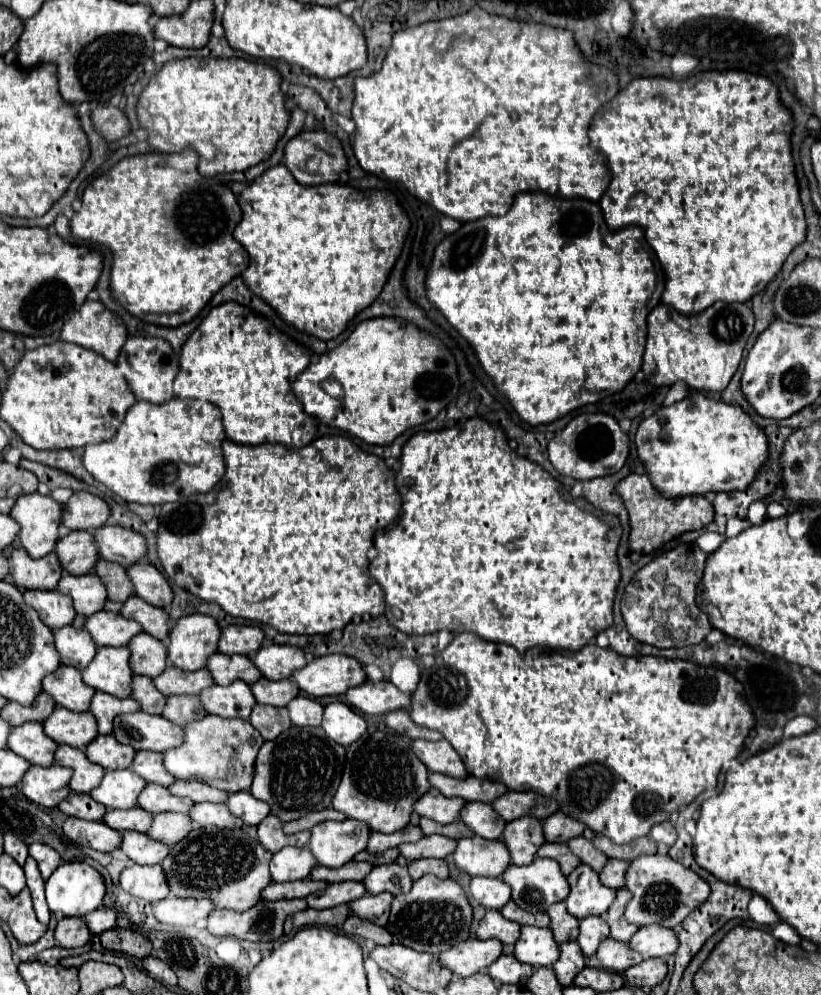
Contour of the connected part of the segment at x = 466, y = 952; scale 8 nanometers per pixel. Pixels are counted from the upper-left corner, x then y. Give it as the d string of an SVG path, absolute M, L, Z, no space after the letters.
M468 939L460 945L450 947L440 955L442 963L454 971L454 975L470 977L474 973L484 973L496 957L502 955L502 943L496 939Z

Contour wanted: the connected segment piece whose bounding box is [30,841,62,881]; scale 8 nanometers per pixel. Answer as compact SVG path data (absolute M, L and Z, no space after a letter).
M36 841L36 843L30 845L30 855L38 861L38 867L40 867L40 873L42 873L44 881L62 863L62 857L52 847L48 847L46 843L40 843L40 841Z

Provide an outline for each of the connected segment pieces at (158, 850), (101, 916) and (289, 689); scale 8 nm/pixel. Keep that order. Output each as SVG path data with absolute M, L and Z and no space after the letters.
M126 831L120 849L134 863L140 863L140 865L160 863L170 853L170 847L168 845L164 845L160 841L152 841L146 833L140 833L140 831Z
M100 907L100 909L84 915L84 921L86 921L86 925L92 933L100 935L102 931L108 931L108 929L116 927L116 911Z
M262 677L252 685L252 693L258 703L272 705L272 707L286 707L294 697L300 695L296 685L292 685L292 679L268 681L266 677Z

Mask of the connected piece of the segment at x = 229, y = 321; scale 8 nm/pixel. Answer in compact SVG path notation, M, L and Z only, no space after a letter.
M228 301L214 307L184 343L174 393L182 399L212 401L222 411L226 437L234 443L282 443L298 449L318 433L314 417L304 413L292 391L292 381L312 359L314 353L308 347L300 347L300 343L278 331L272 321L236 301Z

